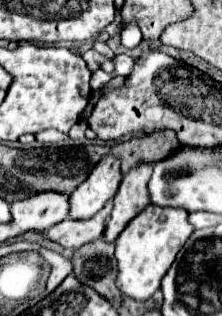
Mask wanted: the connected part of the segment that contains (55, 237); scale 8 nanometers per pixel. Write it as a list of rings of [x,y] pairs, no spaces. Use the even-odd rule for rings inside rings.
[[[107,202],[103,212],[95,214],[95,218],[89,220],[73,220],[65,218],[51,230],[47,230],[47,238],[53,242],[59,242],[63,248],[77,248],[87,242],[93,242],[95,238],[101,238],[105,232],[105,220],[111,214],[113,202]]]

